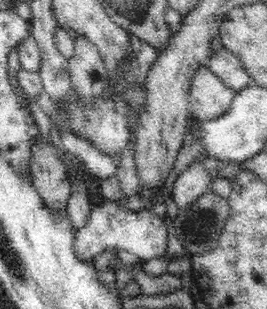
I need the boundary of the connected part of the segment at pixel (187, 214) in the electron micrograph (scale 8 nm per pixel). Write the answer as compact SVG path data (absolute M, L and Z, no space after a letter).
M207 191L193 203L190 203L189 206L179 209L174 221L175 235L187 255L204 254L211 251L212 247L215 247L219 234L225 226L225 221L229 217L229 211L231 211L229 207L231 206L229 206L228 199Z

